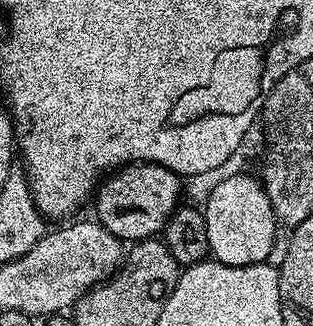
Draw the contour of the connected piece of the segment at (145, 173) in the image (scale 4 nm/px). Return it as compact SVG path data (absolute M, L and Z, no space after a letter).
M134 162L131 166L121 166L101 181L94 195L95 221L101 222L115 238L128 244L159 235L176 207L181 205L180 182L181 175L165 166L155 166L153 162Z

